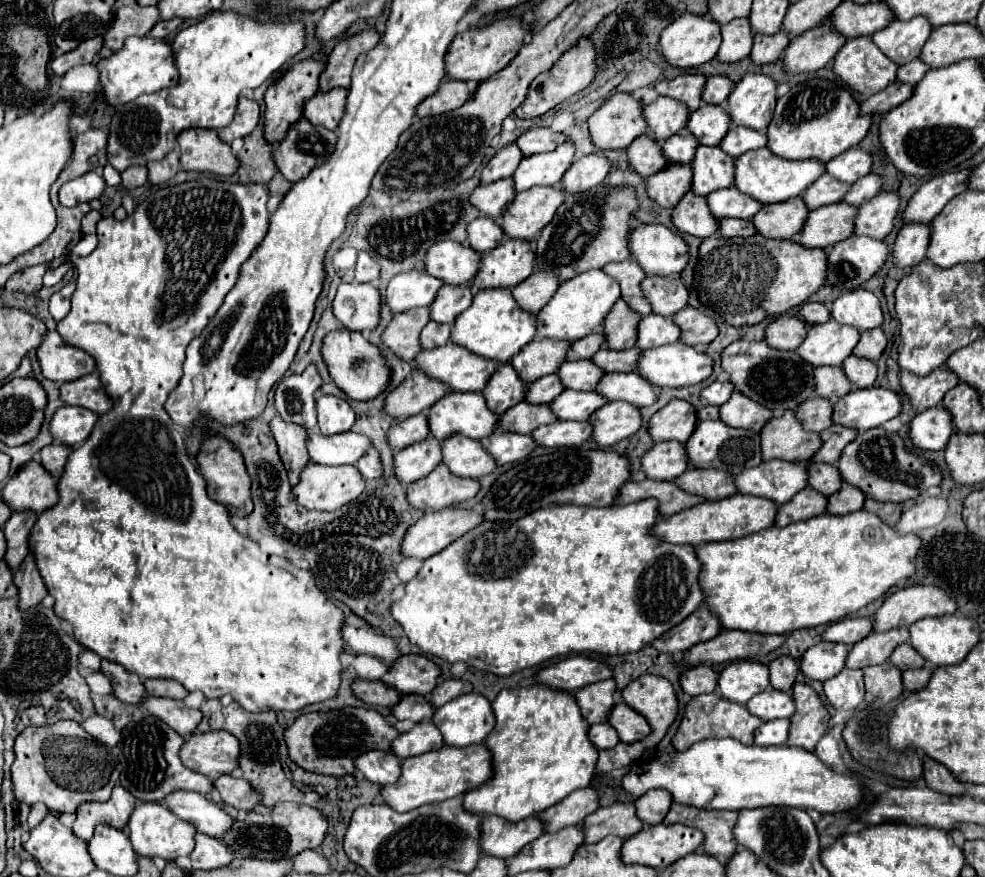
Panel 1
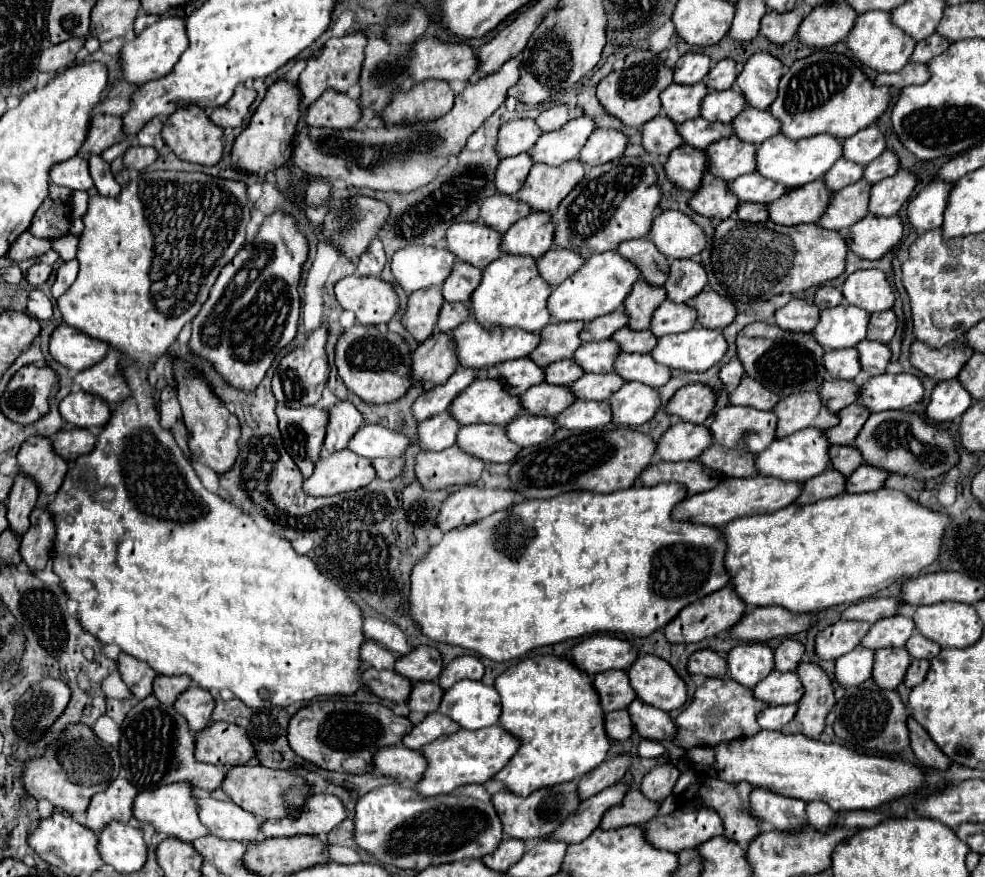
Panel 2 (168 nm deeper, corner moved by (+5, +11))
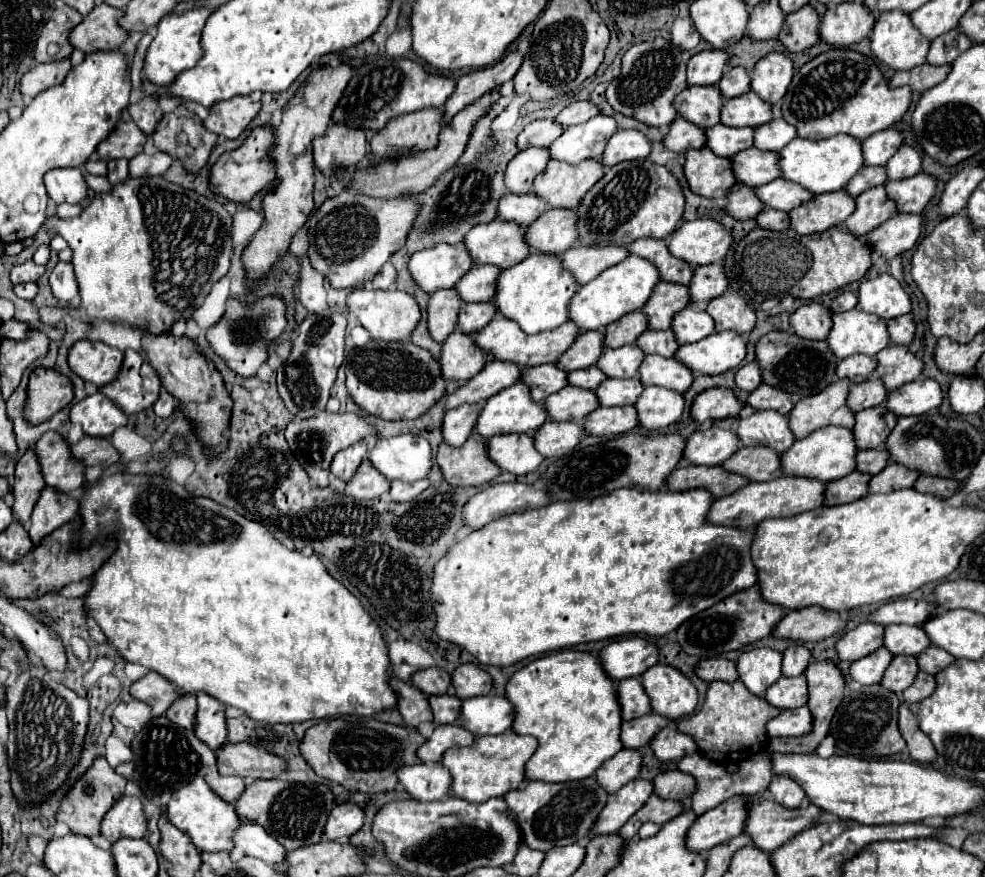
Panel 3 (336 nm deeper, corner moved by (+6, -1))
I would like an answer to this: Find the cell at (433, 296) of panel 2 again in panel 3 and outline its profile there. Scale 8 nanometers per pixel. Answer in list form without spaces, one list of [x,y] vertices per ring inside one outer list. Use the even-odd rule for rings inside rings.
[[[440,289],[428,299],[428,333],[436,343],[442,343],[454,329],[462,301],[458,301],[456,289]]]

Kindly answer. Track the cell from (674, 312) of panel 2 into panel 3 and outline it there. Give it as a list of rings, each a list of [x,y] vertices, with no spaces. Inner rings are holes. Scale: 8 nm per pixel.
[[[709,301],[692,303],[674,315],[670,329],[678,345],[696,343],[714,333],[714,319],[706,313],[708,303]]]

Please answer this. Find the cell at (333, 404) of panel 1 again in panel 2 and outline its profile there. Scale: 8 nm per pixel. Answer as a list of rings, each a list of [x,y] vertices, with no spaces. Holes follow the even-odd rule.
[[[341,401],[333,409],[329,409],[331,421],[327,427],[327,437],[325,437],[325,447],[327,451],[343,451],[351,437],[359,431],[363,425],[361,413],[355,409],[353,403]]]

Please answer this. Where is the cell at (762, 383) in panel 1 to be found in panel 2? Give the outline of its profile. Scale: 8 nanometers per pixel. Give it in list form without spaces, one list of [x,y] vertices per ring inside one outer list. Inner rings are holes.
[[[751,323],[737,335],[737,357],[745,365],[745,373],[755,381],[767,385],[781,399],[799,393],[799,391],[815,391],[821,381],[825,381],[825,367],[821,377],[821,357],[823,347],[809,333],[799,331],[783,331],[777,325],[769,323]]]

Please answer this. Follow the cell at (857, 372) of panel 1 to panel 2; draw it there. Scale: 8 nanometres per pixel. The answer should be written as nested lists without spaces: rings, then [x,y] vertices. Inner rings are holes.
[[[861,341],[857,345],[859,351],[859,361],[861,361],[861,369],[867,371],[869,375],[881,375],[887,369],[887,363],[891,359],[891,349],[887,343],[879,343],[879,341]]]

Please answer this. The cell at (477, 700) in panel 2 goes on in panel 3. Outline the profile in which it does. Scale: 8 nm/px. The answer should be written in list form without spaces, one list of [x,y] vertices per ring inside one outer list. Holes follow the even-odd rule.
[[[478,695],[462,701],[458,725],[478,735],[500,735],[510,729],[514,721],[514,707],[506,697]]]

